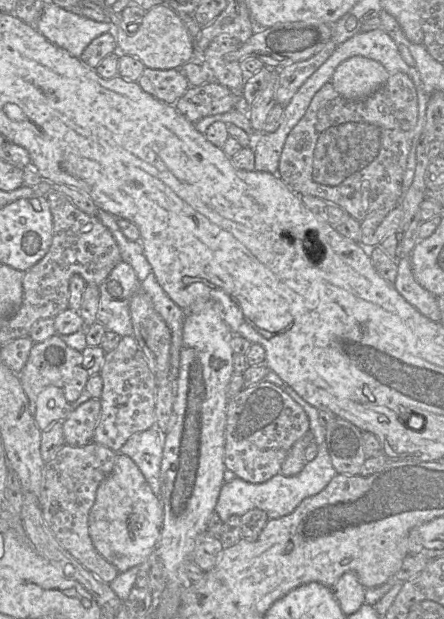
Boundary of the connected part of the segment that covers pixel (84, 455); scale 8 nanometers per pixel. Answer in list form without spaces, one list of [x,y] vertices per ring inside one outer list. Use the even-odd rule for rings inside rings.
[[[95,442],[83,447],[65,444],[55,457],[46,463],[39,495],[43,518],[62,547],[83,567],[107,584],[112,582],[119,572],[95,549],[88,521],[97,489],[112,472],[116,459],[116,452]]]

